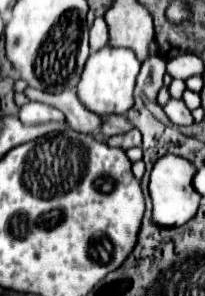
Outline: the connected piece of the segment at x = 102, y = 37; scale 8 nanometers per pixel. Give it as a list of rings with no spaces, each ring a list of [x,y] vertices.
[[[96,18],[92,28],[90,28],[90,50],[96,52],[100,48],[104,48],[108,44],[110,36],[108,36],[108,24],[104,18]]]

